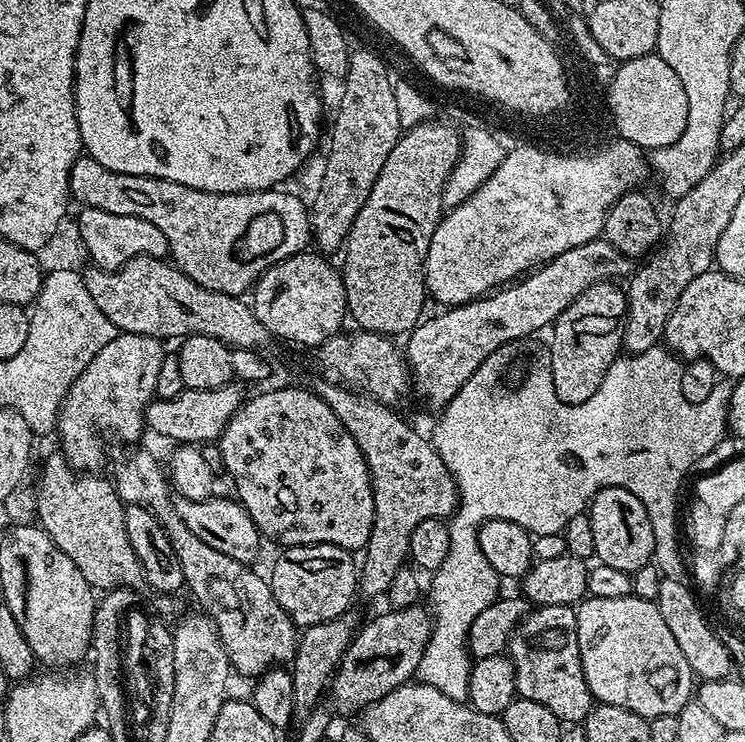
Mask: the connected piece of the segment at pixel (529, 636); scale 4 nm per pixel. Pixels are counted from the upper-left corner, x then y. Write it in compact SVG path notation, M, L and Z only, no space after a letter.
M546 606L537 607L529 611L528 615L520 621L520 625L512 631L506 645L507 655L514 662L516 675L516 694L519 699L530 702L542 702L546 710L550 710L565 725L576 726L592 713L594 701L590 686L586 684L586 674L582 672L582 658L578 650L578 634L576 627L578 618L576 608L573 606Z

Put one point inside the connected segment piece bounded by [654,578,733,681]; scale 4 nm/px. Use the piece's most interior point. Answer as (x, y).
(709, 659)

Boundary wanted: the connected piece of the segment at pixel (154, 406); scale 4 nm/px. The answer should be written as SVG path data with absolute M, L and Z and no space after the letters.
M231 382L218 389L187 389L169 400L153 399L144 413L144 423L158 435L165 436L168 440L176 440L172 442L177 445L201 446L219 441L229 418L245 403L246 395L244 396L239 387L244 389L239 383Z

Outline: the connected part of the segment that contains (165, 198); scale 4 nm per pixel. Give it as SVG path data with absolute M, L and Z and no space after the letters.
M81 158L74 162L74 166L70 170L70 178L68 179L68 190L71 199L75 201L75 203L77 200L77 205L85 208L106 210L106 214L137 216L138 218L146 218L146 222L154 222L154 226L158 226L158 230L162 230L162 234L166 234L168 256L170 257L171 263L183 270L191 280L198 282L198 286L202 286L211 292L221 292L222 294L243 297L245 293L255 285L256 281L260 279L262 273L266 270L270 270L270 266L274 266L278 262L282 262L294 254L305 251L305 249L309 247L310 241L313 239L312 218L309 205L305 203L305 201L303 204L292 192L280 192L284 190L269 190L267 192L203 192L202 190L194 190L190 186L182 186L178 182L156 180L153 176L127 176L126 174L118 174L114 170L106 170L106 166L102 166L98 162L94 162L87 158Z

